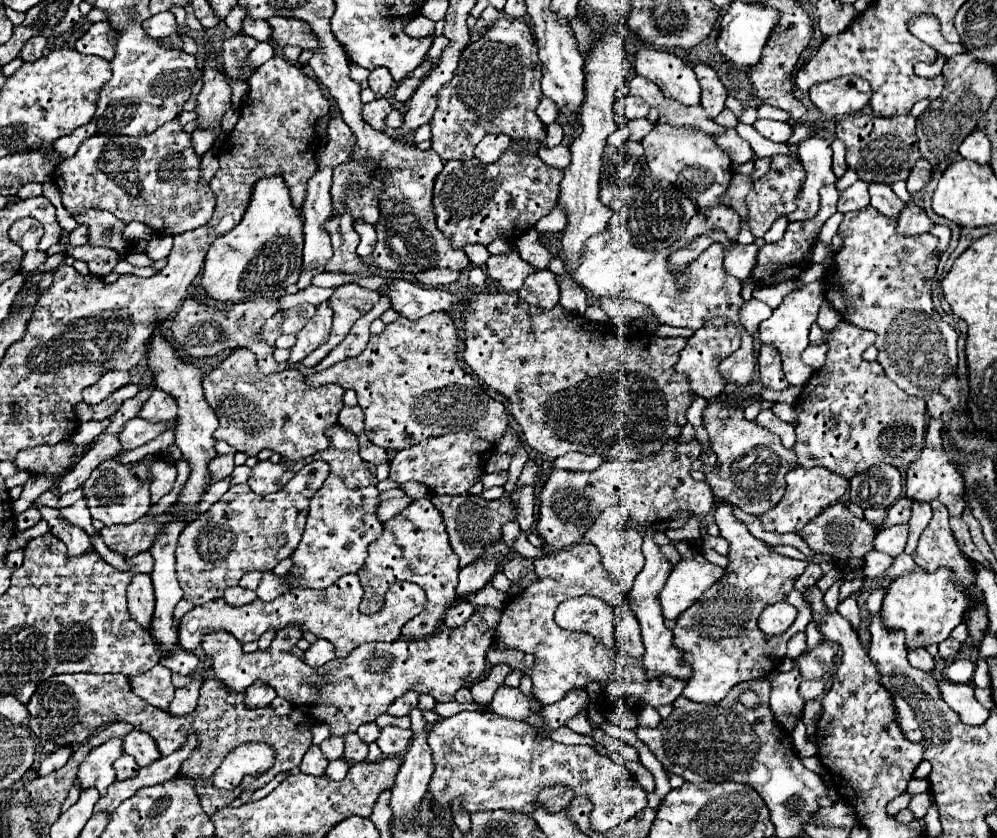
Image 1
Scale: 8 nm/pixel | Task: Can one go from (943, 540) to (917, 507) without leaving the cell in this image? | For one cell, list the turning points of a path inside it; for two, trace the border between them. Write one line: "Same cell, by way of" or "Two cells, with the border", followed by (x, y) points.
Two cells, with the border (912, 555), (918, 545), (922, 532), (932, 519), (933, 510), (930, 503)

